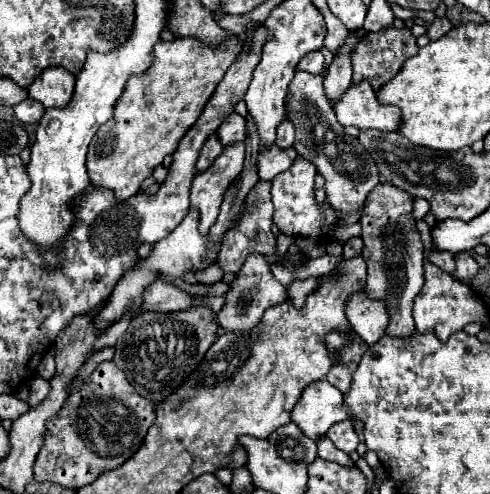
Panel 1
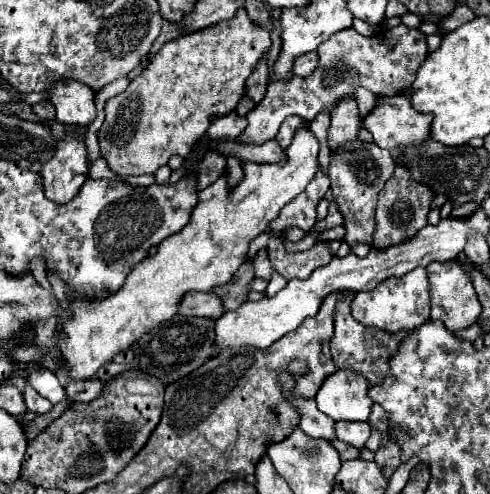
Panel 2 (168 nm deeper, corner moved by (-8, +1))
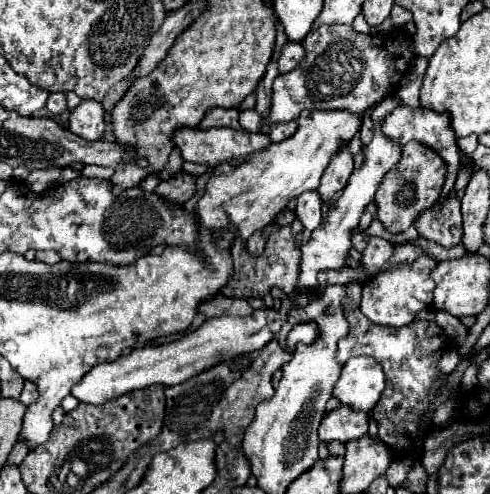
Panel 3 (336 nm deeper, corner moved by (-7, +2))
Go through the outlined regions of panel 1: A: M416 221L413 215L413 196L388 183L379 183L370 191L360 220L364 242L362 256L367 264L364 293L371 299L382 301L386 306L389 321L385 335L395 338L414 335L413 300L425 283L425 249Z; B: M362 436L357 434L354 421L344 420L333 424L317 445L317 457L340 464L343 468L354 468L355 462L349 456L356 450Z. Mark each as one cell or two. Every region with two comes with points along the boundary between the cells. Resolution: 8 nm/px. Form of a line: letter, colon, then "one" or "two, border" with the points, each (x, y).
A: one
B: two, border (325, 437), (337, 447), (348, 455)

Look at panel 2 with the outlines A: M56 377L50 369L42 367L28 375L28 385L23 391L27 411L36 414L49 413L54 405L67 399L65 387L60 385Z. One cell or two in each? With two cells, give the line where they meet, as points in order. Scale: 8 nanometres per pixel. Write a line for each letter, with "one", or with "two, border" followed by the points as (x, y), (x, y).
A: two, border (28, 384), (41, 394), (54, 404)

